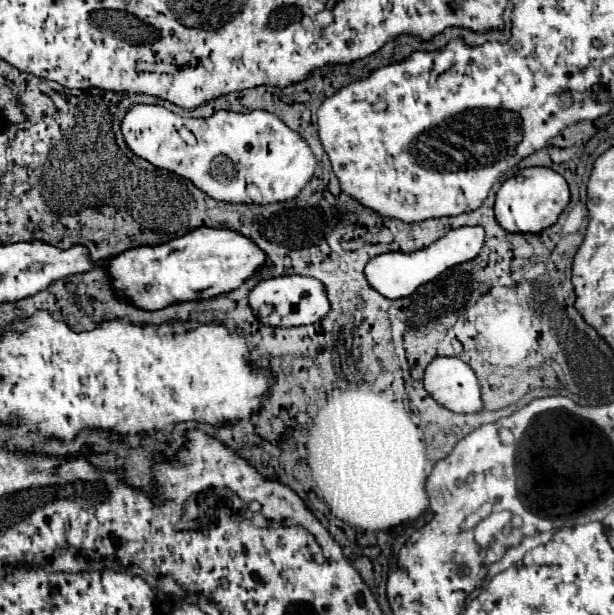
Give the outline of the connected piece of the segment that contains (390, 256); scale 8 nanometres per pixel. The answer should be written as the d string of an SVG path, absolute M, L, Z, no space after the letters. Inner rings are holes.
M463 226L463 228L449 230L441 240L433 242L427 248L421 248L421 250L415 250L409 254L401 254L401 252L379 254L367 262L365 278L367 278L369 286L373 290L377 290L381 296L385 296L389 300L405 298L405 296L413 294L421 284L427 284L433 278L437 278L437 274L443 274L445 270L449 270L449 266L457 266L461 262L473 260L481 252L483 236L485 236L485 232L481 226Z

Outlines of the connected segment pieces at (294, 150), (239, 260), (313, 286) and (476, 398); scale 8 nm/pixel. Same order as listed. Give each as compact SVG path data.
M137 104L125 114L121 122L121 134L129 150L133 150L133 154L137 154L139 158L145 158L157 168L175 172L177 176L191 180L199 190L209 194L213 200L229 204L271 204L291 200L311 180L317 168L317 160L309 150L307 142L289 126L285 126L277 116L263 110L253 110L249 114L221 110L215 112L211 118L201 120L177 116L163 106Z
M197 228L181 238L173 238L159 246L139 246L127 252L121 252L107 260L107 274L111 280L111 290L119 300L125 300L141 310L161 310L171 304L181 302L195 302L195 300L207 300L215 298L217 294L231 292L241 286L243 280L247 280L259 266L265 264L265 254L245 236L233 230L213 230L213 228Z
M281 276L271 280L261 280L247 298L253 312L257 312L263 304L273 306L273 312L263 318L263 324L277 326L277 328L289 328L289 326L303 326L303 324L315 324L329 312L329 300L319 280L307 278L307 276Z
M435 358L423 378L427 394L451 412L473 414L483 408L473 370L459 358Z

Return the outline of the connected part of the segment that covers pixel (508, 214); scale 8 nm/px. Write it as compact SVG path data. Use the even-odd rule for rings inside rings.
M525 168L517 176L507 178L497 190L495 218L499 226L503 230L509 230L511 234L537 234L557 222L569 200L569 188L563 176L553 172L551 168Z

